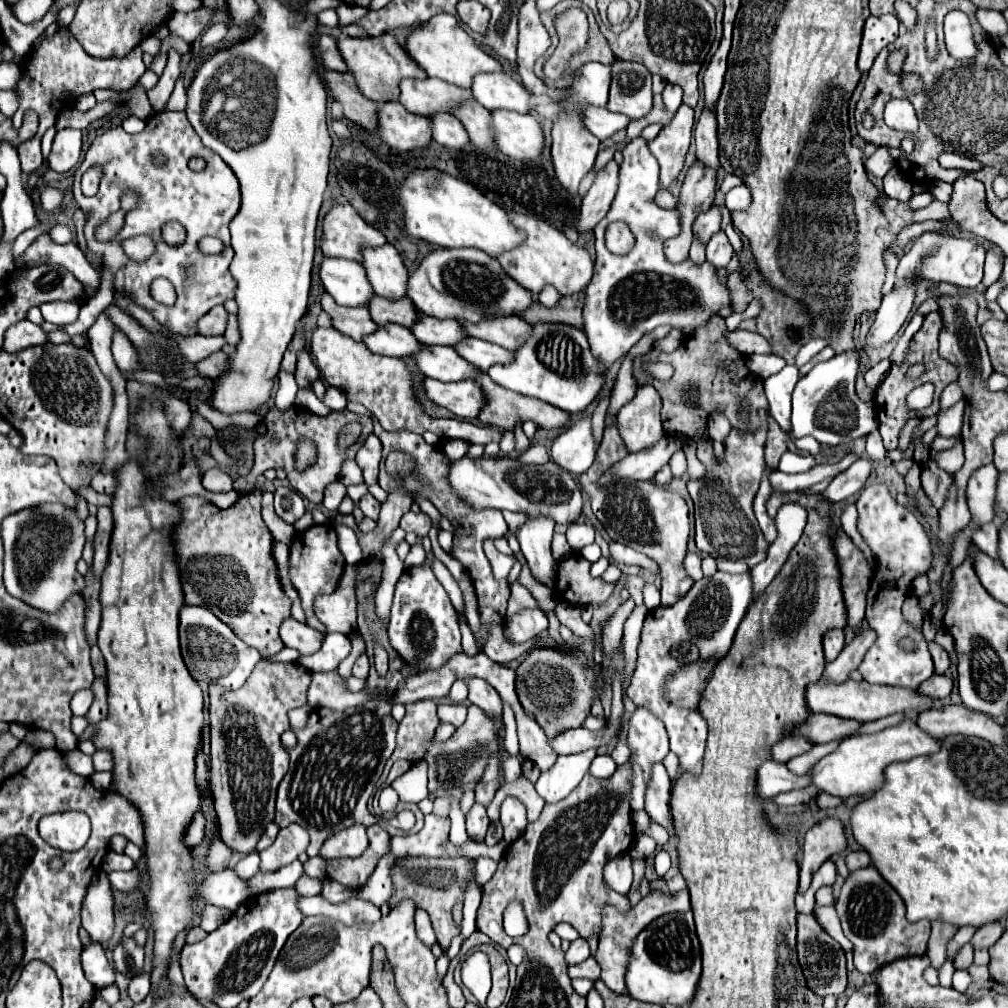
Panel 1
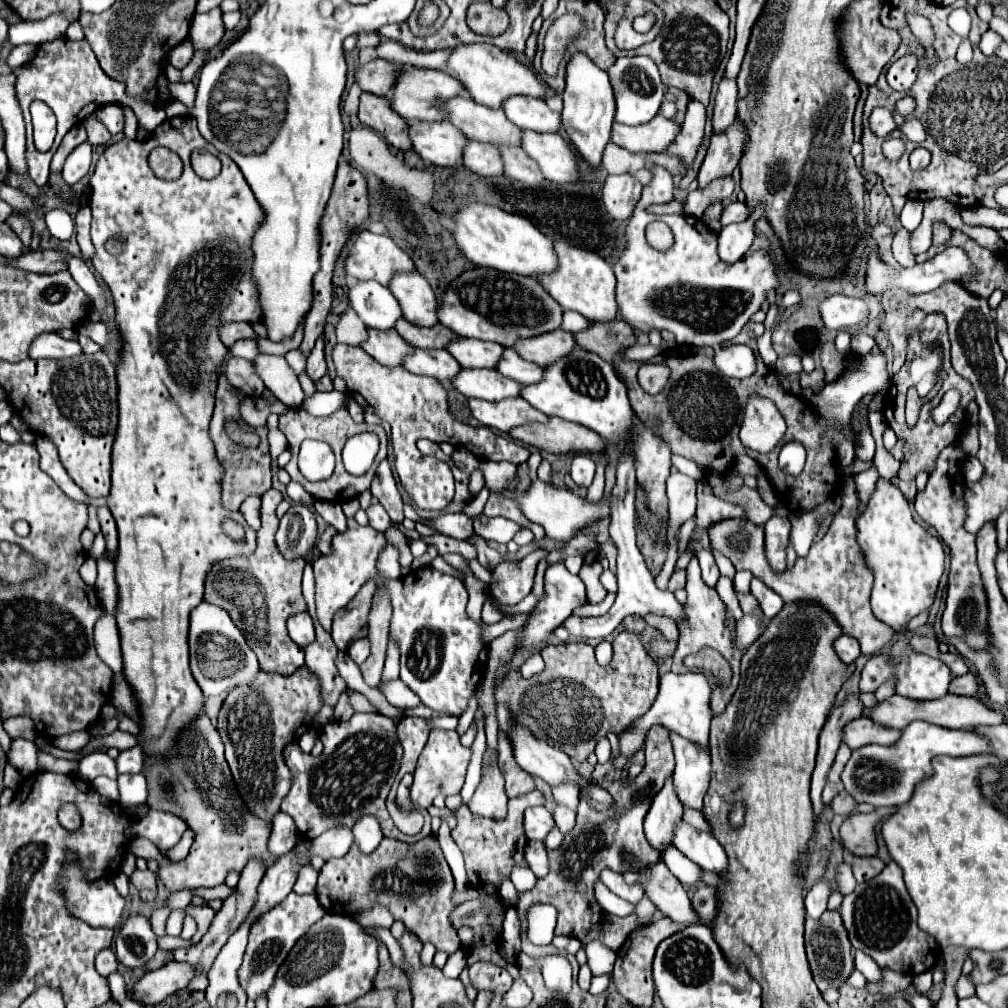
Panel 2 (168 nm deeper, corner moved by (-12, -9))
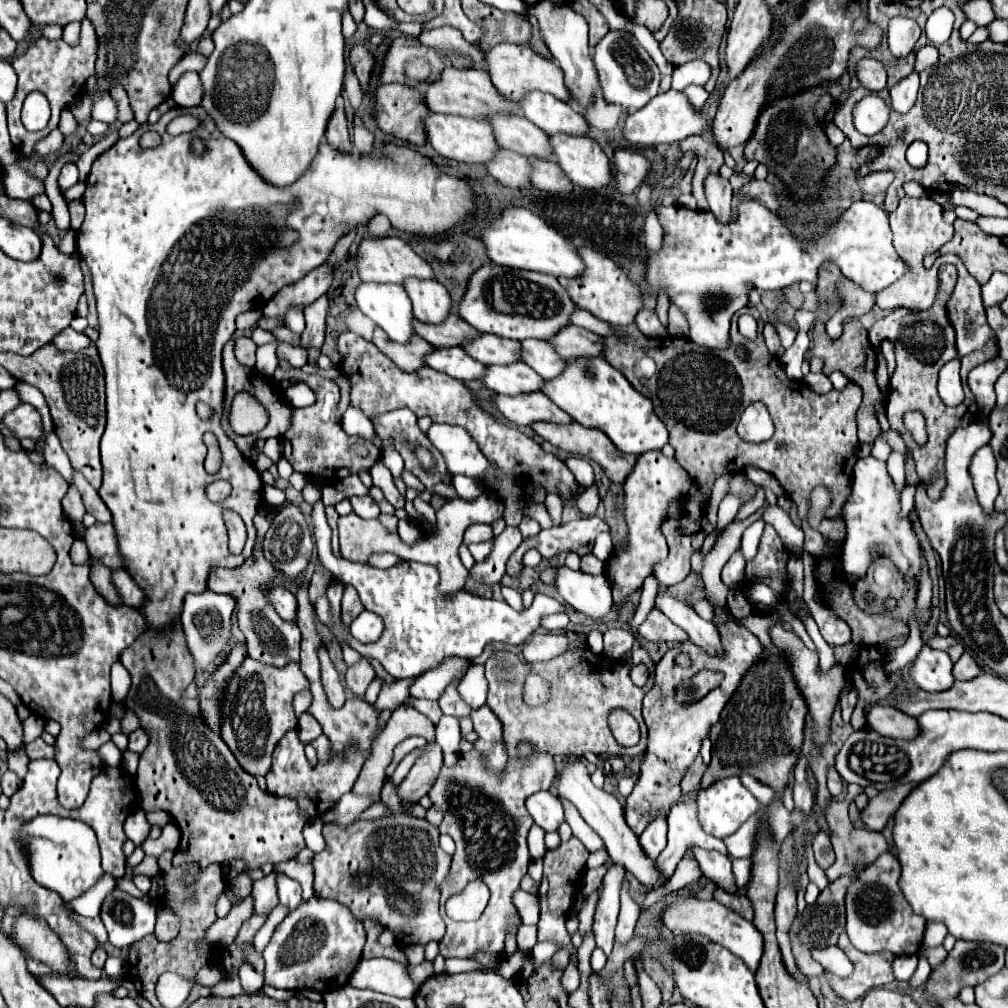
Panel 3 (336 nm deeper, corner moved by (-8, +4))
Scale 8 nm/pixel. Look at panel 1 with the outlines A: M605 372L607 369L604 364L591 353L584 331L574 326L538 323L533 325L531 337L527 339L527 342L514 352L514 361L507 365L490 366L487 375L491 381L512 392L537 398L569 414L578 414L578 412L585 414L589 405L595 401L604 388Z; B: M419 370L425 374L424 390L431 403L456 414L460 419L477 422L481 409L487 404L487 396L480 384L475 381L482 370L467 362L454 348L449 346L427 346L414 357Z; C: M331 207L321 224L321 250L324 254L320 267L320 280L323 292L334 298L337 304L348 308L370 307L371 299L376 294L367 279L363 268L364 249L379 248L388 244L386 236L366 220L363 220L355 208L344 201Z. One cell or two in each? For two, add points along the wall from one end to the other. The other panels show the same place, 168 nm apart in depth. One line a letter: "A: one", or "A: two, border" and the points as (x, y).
A: one
B: two, border (426, 378), (430, 377), (446, 382), (474, 380)
C: two, border (324, 257), (343, 257), (361, 264)

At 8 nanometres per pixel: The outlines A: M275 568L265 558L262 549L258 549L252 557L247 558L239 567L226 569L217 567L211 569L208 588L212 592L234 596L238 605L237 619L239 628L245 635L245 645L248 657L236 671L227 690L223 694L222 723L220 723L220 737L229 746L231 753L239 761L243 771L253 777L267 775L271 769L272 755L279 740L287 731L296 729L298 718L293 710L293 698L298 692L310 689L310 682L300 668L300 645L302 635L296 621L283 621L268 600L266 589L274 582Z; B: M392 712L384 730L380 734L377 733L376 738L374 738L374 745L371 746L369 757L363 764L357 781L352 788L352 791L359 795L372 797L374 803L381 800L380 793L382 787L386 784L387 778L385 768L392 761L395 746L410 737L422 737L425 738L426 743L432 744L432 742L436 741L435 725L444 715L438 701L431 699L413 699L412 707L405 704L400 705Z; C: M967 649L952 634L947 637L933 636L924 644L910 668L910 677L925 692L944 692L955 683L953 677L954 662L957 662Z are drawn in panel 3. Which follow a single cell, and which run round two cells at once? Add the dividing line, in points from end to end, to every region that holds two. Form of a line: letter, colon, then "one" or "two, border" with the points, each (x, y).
A: two, border (248, 657), (277, 667), (282, 667), (290, 661), (299, 663)
B: two, border (411, 707), (424, 714), (434, 725)
C: two, border (926, 644), (936, 649), (942, 649), (953, 662)

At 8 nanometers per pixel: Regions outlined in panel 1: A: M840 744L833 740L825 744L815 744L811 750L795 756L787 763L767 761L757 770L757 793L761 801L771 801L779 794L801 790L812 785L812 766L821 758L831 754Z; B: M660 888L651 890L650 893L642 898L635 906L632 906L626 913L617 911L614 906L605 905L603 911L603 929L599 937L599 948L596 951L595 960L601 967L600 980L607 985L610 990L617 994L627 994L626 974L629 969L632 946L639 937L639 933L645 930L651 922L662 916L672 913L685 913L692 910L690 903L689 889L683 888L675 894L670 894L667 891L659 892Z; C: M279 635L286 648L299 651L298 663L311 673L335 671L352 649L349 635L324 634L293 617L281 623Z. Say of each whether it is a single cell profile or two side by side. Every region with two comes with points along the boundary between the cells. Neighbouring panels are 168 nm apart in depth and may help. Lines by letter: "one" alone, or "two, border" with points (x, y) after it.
A: two, border (785, 763), (785, 766), (796, 775), (810, 772)
B: one
C: two, border (325, 634), (316, 651), (301, 655)

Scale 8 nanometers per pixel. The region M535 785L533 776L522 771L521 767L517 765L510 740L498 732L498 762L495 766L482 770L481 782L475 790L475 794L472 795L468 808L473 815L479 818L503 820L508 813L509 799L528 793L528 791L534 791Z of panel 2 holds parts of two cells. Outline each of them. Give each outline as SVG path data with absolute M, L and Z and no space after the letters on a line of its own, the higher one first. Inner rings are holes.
M498 732L497 764L500 773L502 773L502 776L504 777L505 794L509 799L536 789L533 776L526 773L526 771L522 771L521 767L517 765L514 758L514 750L512 750L510 745L510 740L500 732Z
M498 764L482 770L481 782L468 803L471 813L479 818L503 820L508 813L508 802L504 777L500 773Z

